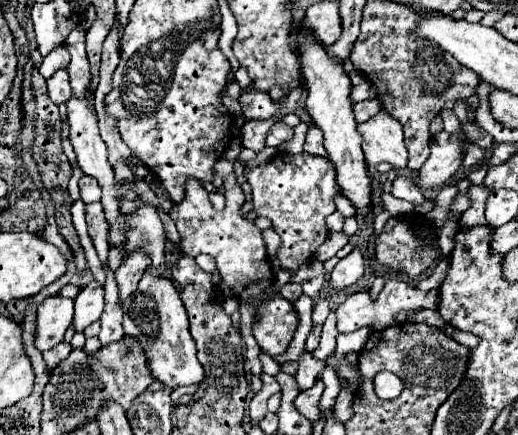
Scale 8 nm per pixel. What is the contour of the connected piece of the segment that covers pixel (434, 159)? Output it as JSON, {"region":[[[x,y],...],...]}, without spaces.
{"region":[[[441,131],[431,141],[433,151],[419,169],[419,177],[415,181],[419,189],[435,189],[447,185],[463,161],[463,149],[459,147],[461,139]]]}

